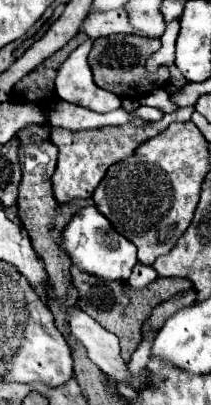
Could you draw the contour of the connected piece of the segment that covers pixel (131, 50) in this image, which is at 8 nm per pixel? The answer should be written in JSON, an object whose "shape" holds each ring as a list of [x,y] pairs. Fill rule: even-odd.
{"shape":[[[109,35],[109,37],[101,37],[101,39],[95,39],[93,41],[93,49],[89,53],[89,67],[93,70],[93,78],[95,83],[103,89],[109,89],[113,93],[125,93],[127,89],[137,89],[137,91],[143,91],[143,89],[155,89],[155,85],[151,83],[169,83],[169,71],[163,69],[163,71],[157,71],[157,73],[147,73],[145,71],[145,63],[147,59],[161,47],[161,41],[159,39],[149,39],[149,37],[137,37],[137,35]],[[107,67],[111,71],[123,71],[121,75],[121,83],[123,85],[110,85],[111,83],[117,83],[115,79],[107,79]],[[137,67],[141,67],[143,71],[137,71]],[[145,81],[145,83],[141,83]],[[129,83],[139,83],[139,85],[129,85]]]}

